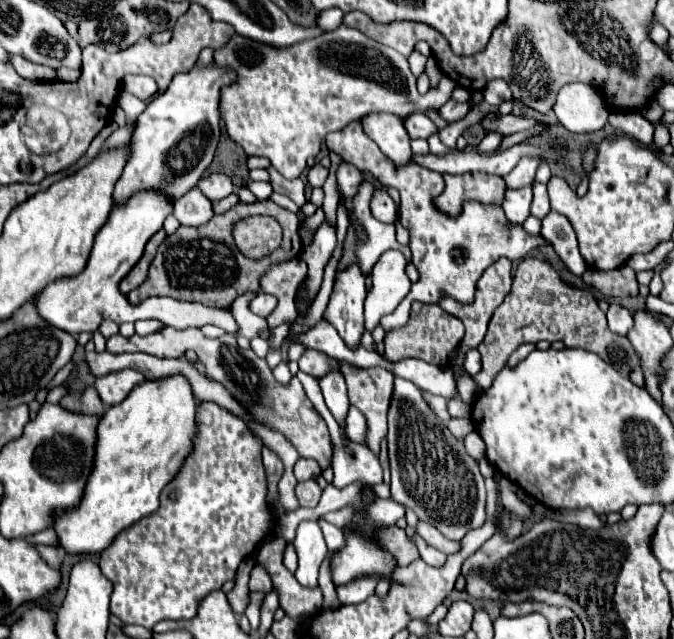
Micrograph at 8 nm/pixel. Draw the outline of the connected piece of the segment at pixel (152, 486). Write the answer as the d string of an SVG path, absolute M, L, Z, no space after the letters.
M176 374L136 384L124 402L100 418L94 468L84 498L76 510L56 518L58 540L68 554L102 552L118 532L158 510L160 492L194 450L198 404L186 376Z

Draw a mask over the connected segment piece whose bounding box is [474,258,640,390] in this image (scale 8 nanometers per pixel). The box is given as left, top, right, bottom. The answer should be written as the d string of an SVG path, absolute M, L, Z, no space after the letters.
M524 258L516 268L510 294L496 308L486 338L478 346L478 352L482 354L482 370L474 376L478 386L482 390L490 388L494 376L506 366L510 354L520 344L536 344L540 340L560 340L564 342L564 346L570 348L592 350L602 360L608 360L624 376L628 376L632 370L640 370L640 360L630 340L626 336L610 332L606 324L606 314L600 310L592 294L566 284L548 262Z

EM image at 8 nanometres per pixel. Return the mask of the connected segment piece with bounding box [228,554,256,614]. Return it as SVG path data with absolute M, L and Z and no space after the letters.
M251 554L239 565L236 574L236 586L232 592L228 592L228 602L234 612L242 614L248 606L248 576L255 565L255 554Z

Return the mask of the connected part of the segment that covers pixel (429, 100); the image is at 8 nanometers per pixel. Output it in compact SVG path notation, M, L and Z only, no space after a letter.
M340 26L338 30L326 32L312 40L304 40L290 48L270 48L236 34L222 50L216 50L214 62L232 66L238 72L238 80L222 90L220 100L222 118L226 122L230 138L242 144L248 156L266 156L272 166L288 180L300 178L306 172L306 160L320 152L320 146L328 132L342 130L350 122L360 120L370 112L390 112L400 118L412 116L414 112L440 112L440 108L452 98L452 90L456 88L454 80L442 76L436 88L432 88L424 96L418 94L408 60L400 52L386 48L384 44L350 26Z

